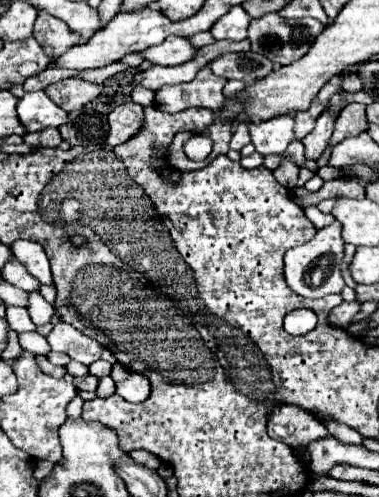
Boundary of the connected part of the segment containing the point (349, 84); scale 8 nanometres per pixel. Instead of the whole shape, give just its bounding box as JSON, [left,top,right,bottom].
[340,73,362,93]

